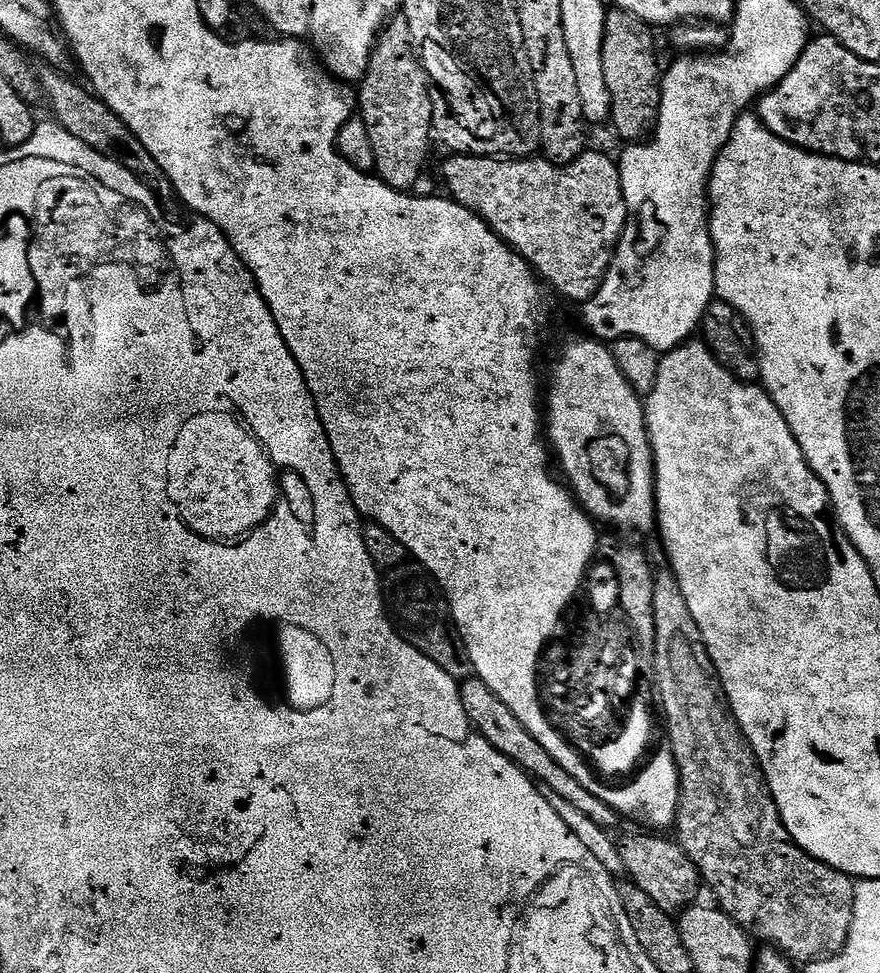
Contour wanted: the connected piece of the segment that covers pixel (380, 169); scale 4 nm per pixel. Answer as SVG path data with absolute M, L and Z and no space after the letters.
M396 20L387 28L371 49L368 71L358 88L358 114L370 130L375 175L390 187L408 192L419 182L428 160L428 143L434 140L432 85L414 47L409 21Z

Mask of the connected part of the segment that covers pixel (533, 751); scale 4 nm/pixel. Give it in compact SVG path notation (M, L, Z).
M469 678L460 684L460 692L471 727L483 740L490 742L490 746L494 746L494 750L498 750L510 762L518 765L526 775L531 776L537 785L543 786L547 791L558 794L560 798L575 805L576 809L582 810L582 813L592 818L602 828L615 830L614 828L622 823L619 812L606 806L606 802L602 802L602 798L590 794L590 790L586 790L586 786L582 786L582 782L578 782L576 776L562 770L562 766L558 766L558 762L554 762L554 758L550 758L550 754L533 738L530 730L526 730L526 726L522 726L522 722L518 722L518 718L514 718L510 706L506 706L506 702L502 702L502 698L498 698L498 694L494 694L494 690L490 690L490 686L486 686L486 682L482 682L479 678Z

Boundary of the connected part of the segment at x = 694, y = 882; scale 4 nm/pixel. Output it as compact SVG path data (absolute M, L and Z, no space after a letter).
M628 836L620 849L629 879L637 884L662 910L680 914L697 903L696 895L702 889L700 871L684 853L675 839L663 840L660 836Z

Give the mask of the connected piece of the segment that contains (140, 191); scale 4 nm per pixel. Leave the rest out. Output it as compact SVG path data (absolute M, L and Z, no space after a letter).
M48 118L45 124L44 121L37 123L30 139L11 149L10 156L14 160L42 158L49 162L58 162L61 169L71 170L85 178L91 178L101 189L112 192L110 194L115 194L121 201L135 204L143 208L145 212L149 212L151 216L159 217L161 215L161 197L157 196L147 184L143 184L139 176L126 170L126 166L122 166L122 162L109 156L103 156L98 150L94 150L94 146L86 146L86 142L74 138L74 134L70 134L70 130L57 124L55 119Z

